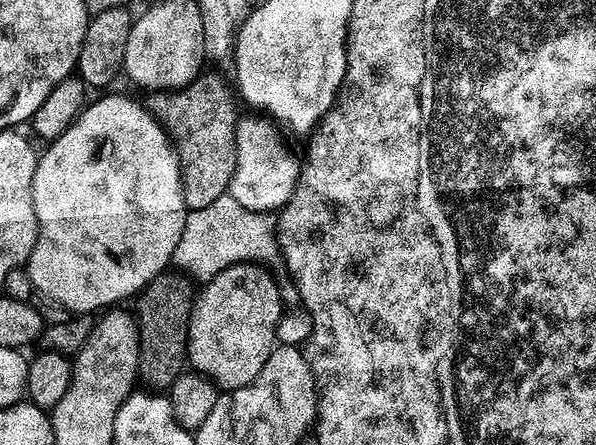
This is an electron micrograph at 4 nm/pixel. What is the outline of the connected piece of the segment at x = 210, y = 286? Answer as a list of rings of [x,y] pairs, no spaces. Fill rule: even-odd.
[[[240,263],[228,266],[211,280],[201,285],[195,295],[194,308],[190,312],[186,358],[189,367],[208,377],[219,389],[229,390],[248,386],[264,370],[264,362],[276,347],[276,326],[280,322],[284,307],[281,302],[279,281],[270,277],[269,267],[261,263]]]

